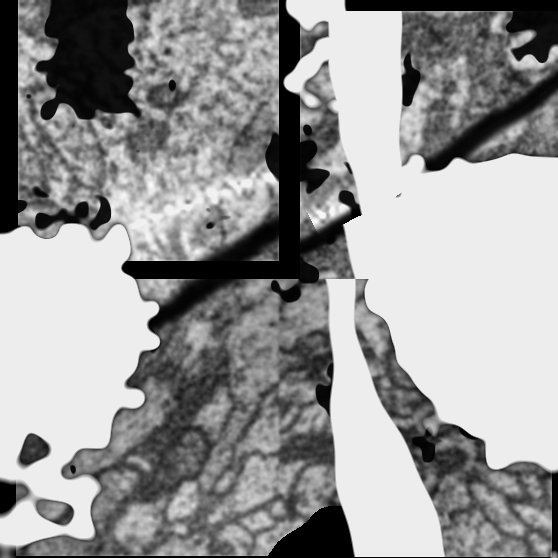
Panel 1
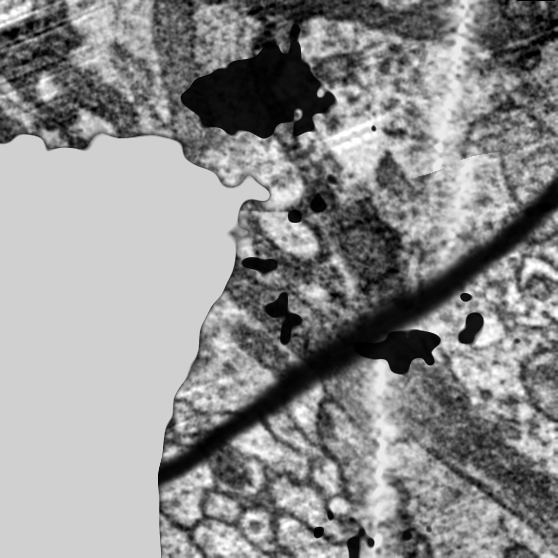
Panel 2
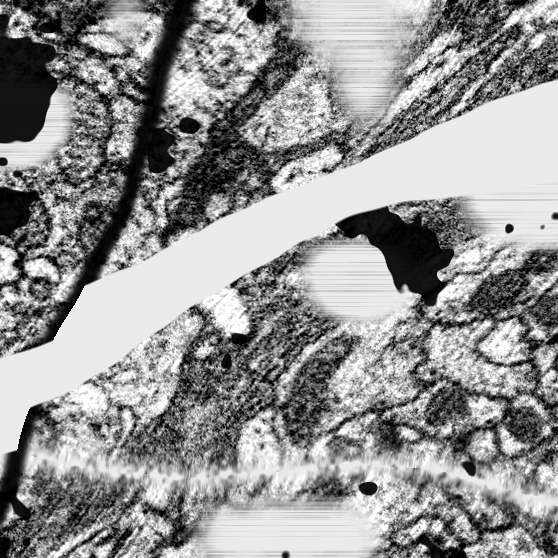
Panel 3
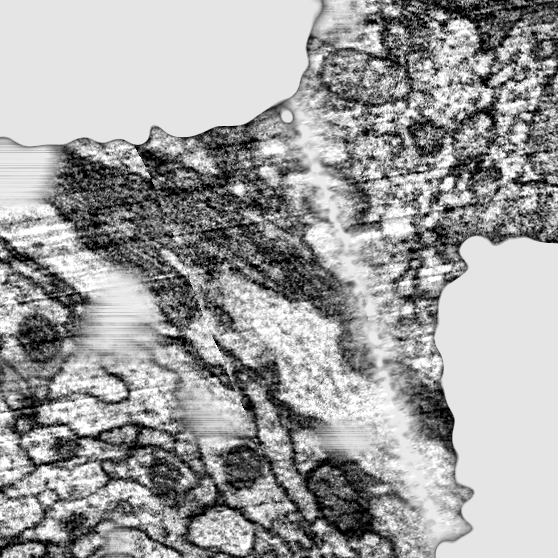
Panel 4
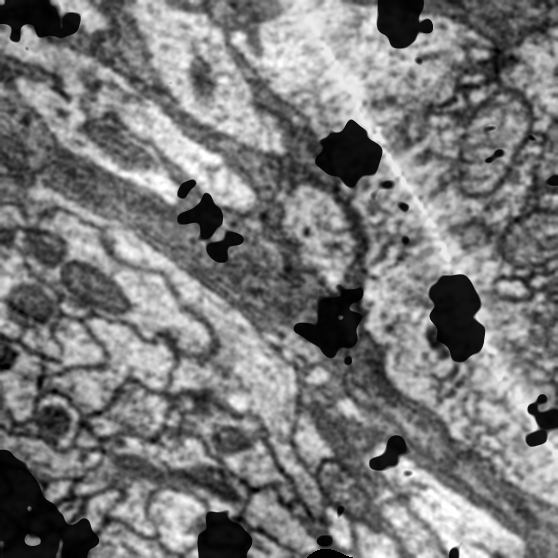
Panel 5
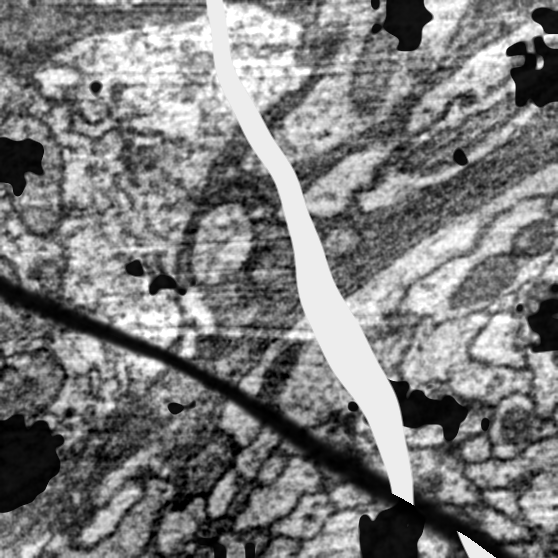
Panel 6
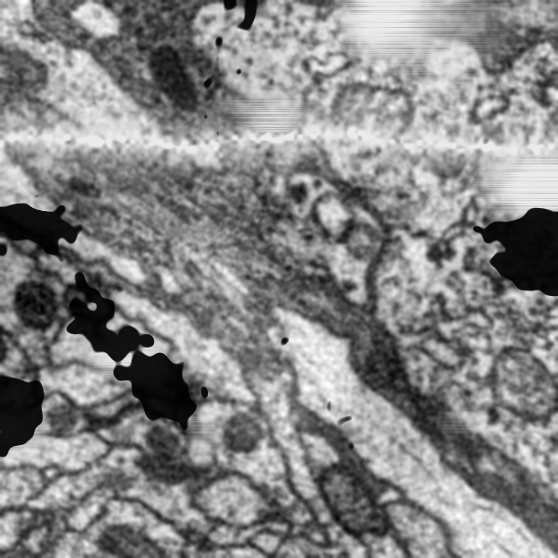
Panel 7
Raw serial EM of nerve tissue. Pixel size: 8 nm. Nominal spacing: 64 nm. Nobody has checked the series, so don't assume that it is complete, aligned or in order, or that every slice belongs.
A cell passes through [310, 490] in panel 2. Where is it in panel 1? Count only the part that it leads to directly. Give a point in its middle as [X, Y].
[259, 481]

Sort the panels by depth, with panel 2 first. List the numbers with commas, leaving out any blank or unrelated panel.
2, 3, 6, 5, 1, 7, 4

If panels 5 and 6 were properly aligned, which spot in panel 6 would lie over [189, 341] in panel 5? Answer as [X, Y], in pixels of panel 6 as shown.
[384, 343]

